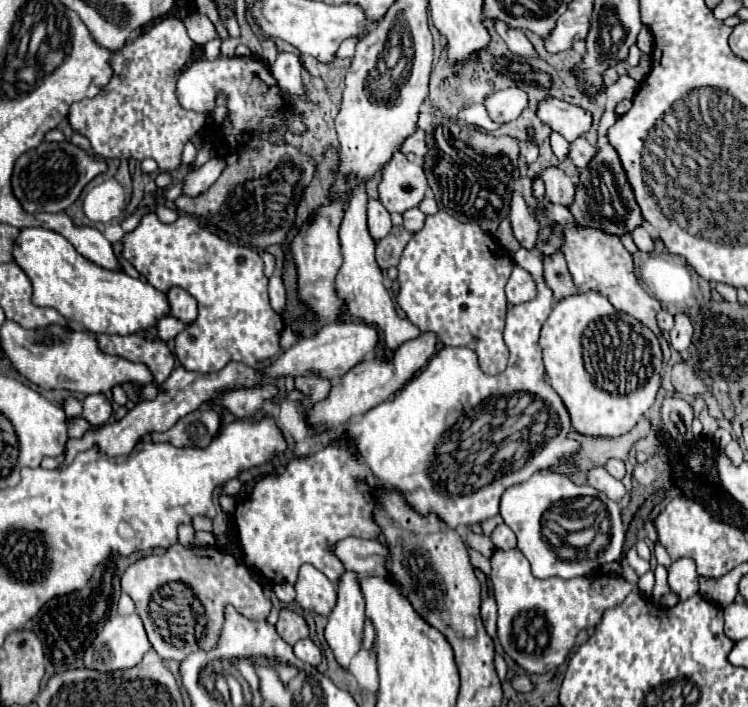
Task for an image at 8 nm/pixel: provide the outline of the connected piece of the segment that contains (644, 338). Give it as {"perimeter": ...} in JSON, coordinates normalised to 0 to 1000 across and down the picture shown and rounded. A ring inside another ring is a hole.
{"perimeter":[[[774,414],[747,426],[723,465],[734,545],[753,564],[763,601],[785,618],[830,618],[870,576],[881,550],[884,488],[846,448],[828,443],[801,414]]]}

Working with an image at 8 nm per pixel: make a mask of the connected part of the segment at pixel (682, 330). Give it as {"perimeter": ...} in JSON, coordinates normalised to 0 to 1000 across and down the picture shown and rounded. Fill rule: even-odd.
{"perimeter":[[[916,443],[902,446],[902,463],[894,471],[894,485],[902,496],[916,496],[924,488],[926,477],[926,460]]]}

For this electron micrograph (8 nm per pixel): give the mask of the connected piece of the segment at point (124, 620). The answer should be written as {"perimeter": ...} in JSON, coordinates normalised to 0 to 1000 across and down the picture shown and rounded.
{"perimeter":[[[175,867],[170,873],[151,870],[151,873],[143,876],[140,887],[127,901],[127,907],[122,909],[122,915],[114,921],[111,941],[116,946],[127,946],[127,949],[135,949],[135,952],[146,952],[146,949],[156,949],[156,946],[172,946],[172,943],[186,941],[186,935],[191,932],[191,926],[199,918],[202,918],[202,909],[197,907],[191,881],[189,881],[189,876],[186,876],[183,867]]]}

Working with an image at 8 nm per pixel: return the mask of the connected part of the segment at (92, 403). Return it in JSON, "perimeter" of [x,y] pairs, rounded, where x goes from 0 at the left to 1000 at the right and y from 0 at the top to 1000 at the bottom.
{"perimeter":[[[130,556],[130,559],[116,559],[114,567],[111,567],[111,590],[124,601],[124,604],[132,604],[138,601],[151,584],[151,576],[148,576],[148,567],[143,559],[138,556]]]}

